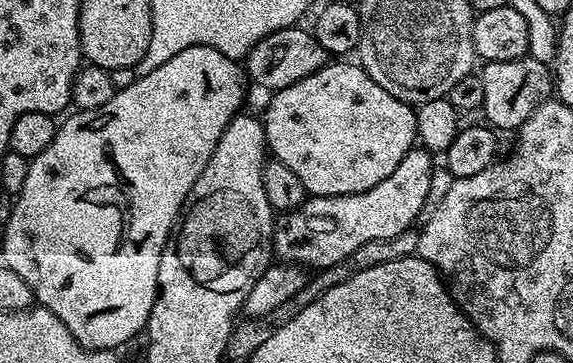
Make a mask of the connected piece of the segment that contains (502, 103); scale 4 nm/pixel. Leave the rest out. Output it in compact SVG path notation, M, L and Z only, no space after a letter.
M527 55L520 59L507 61L488 61L481 66L480 76L484 83L484 103L481 112L486 113L485 120L495 130L511 129L517 131L522 124L544 102L551 100L556 86L549 64L537 61L534 55Z

